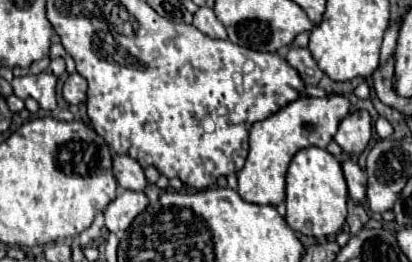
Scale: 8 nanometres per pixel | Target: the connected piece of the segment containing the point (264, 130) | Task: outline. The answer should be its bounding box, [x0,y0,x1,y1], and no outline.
[237,93,351,205]

